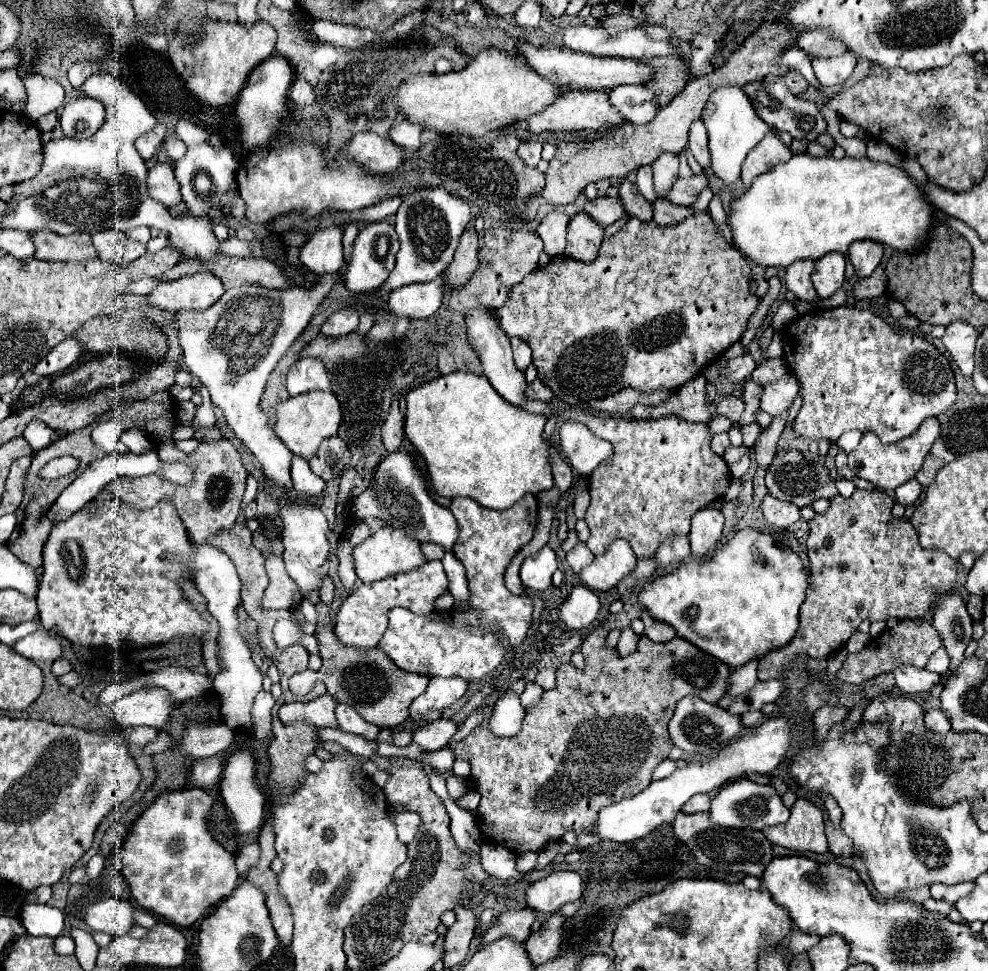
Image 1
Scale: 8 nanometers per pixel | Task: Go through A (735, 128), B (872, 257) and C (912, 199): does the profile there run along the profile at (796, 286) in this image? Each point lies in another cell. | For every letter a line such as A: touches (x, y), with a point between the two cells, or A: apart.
A: apart
B: apart
C: touches (800, 260)

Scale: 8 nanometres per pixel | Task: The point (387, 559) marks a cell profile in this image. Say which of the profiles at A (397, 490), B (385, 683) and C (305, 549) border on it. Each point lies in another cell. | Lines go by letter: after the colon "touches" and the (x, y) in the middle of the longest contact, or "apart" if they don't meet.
A: touches (404, 533)
B: apart
C: apart

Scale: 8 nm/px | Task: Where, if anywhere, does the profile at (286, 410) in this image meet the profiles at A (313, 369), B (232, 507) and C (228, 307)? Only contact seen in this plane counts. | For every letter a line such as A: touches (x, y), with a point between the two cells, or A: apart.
A: touches (310, 391)
B: apart
C: touches (280, 440)

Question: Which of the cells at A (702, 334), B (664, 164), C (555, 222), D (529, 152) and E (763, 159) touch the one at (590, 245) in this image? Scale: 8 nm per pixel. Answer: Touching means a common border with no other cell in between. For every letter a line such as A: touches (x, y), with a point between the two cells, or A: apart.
A: touches (583, 261)
B: apart
C: touches (566, 235)
D: apart
E: apart

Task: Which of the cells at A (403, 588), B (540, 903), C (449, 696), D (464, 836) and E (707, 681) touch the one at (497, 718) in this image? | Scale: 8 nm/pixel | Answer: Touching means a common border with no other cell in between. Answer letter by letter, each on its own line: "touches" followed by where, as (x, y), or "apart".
A: apart
B: apart
C: apart
D: apart
E: touches (507, 736)

